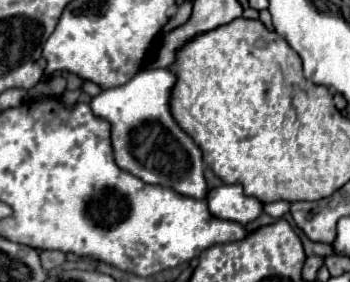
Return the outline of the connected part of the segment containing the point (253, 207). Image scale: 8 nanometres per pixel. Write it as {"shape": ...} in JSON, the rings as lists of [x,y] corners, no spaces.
{"shape":[[[221,185],[207,195],[209,211],[227,221],[247,225],[263,213],[263,203],[257,197],[247,197],[241,185]]]}

